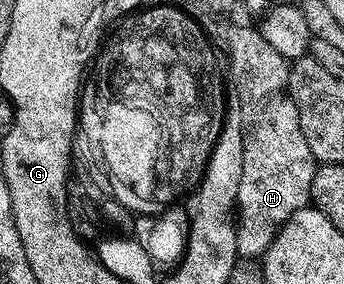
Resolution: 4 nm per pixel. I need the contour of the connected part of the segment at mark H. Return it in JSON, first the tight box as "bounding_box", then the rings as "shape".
{"bounding_box":[225,26,315,260],"shape":[[[233,26],[225,34],[225,42],[229,45],[229,70],[227,66],[227,74],[233,77],[233,86],[231,82],[231,90],[237,93],[236,101],[241,108],[241,127],[243,128],[243,150],[261,150],[261,154],[253,154],[253,166],[249,166],[249,170],[245,172],[245,182],[239,180],[239,192],[237,193],[237,208],[235,211],[235,244],[237,245],[237,256],[241,260],[257,260],[267,252],[267,248],[275,240],[275,236],[283,228],[283,224],[287,224],[287,220],[291,220],[291,216],[295,216],[295,212],[306,209],[310,205],[311,199],[309,189],[311,188],[311,180],[315,169],[314,156],[307,148],[307,140],[303,140],[303,132],[299,128],[299,112],[295,108],[295,104],[289,95],[289,67],[290,63],[283,57],[279,56],[279,52],[275,52],[275,48],[271,48],[271,44],[267,44],[267,40],[263,40],[260,29],[249,26]]]}

